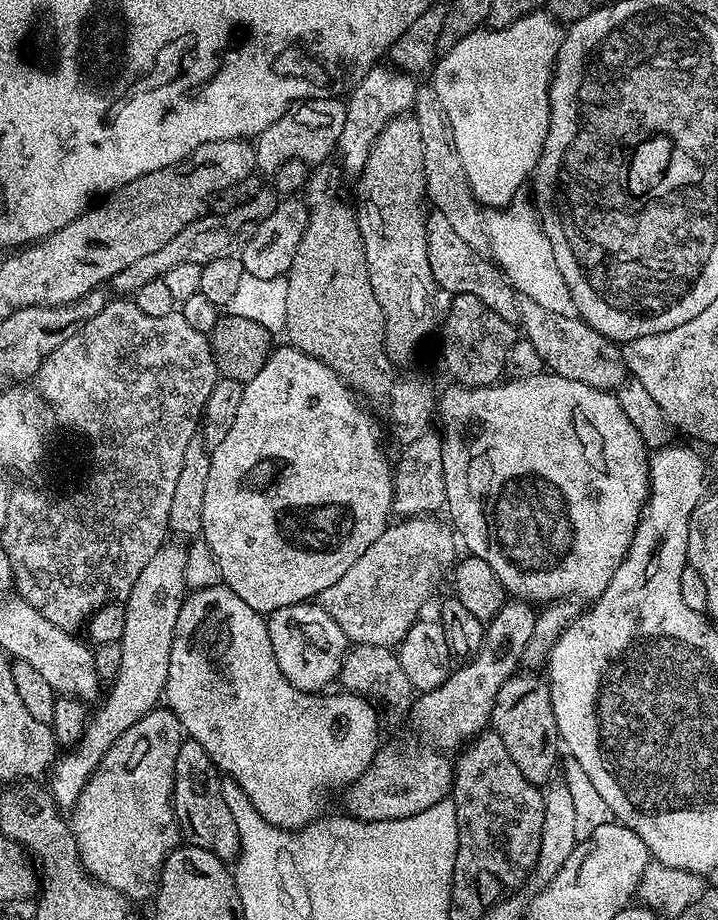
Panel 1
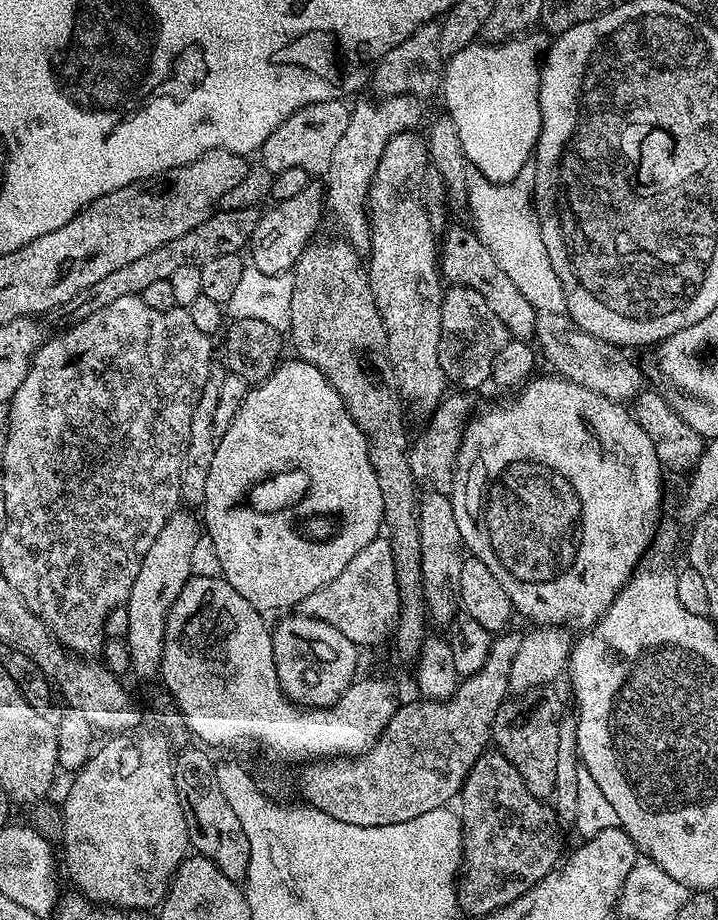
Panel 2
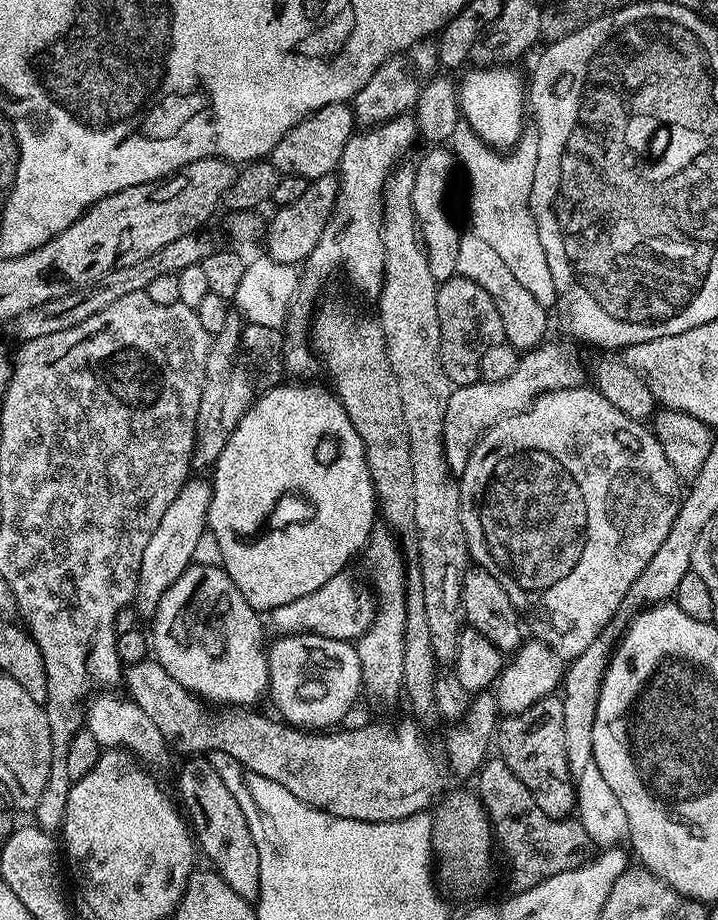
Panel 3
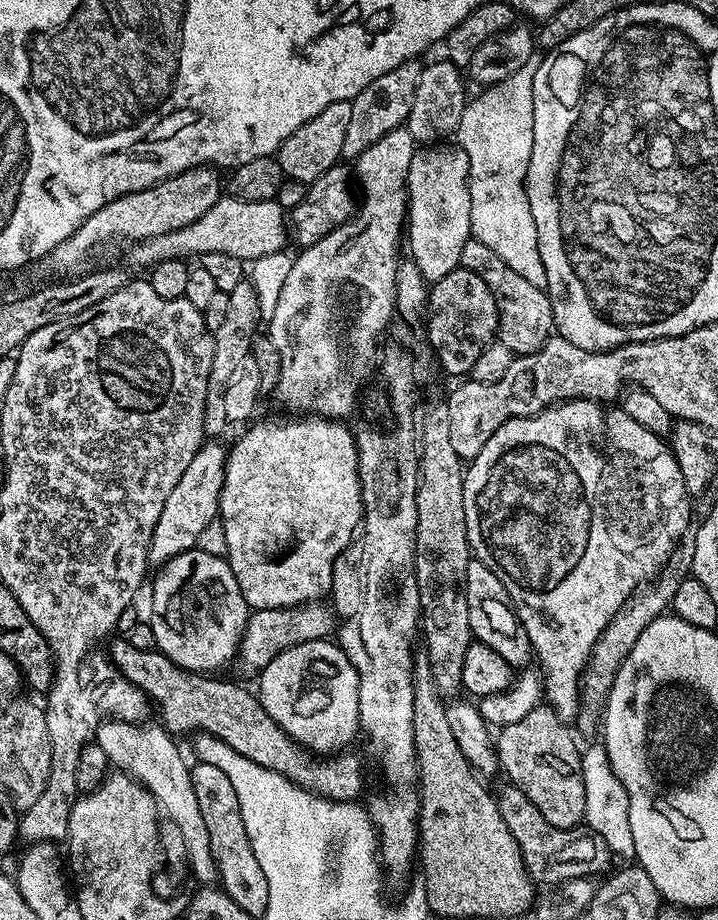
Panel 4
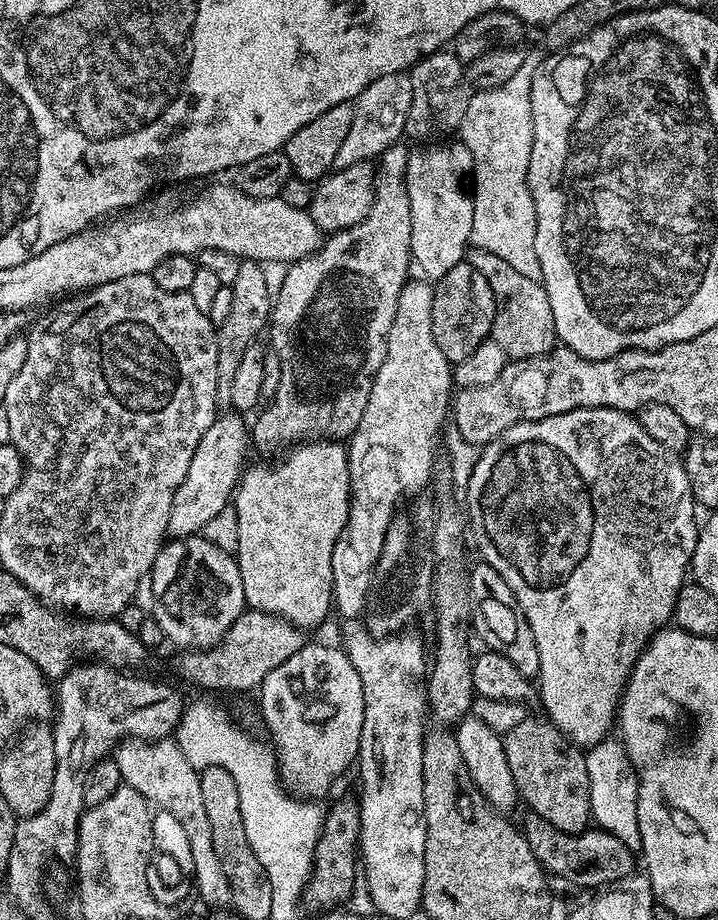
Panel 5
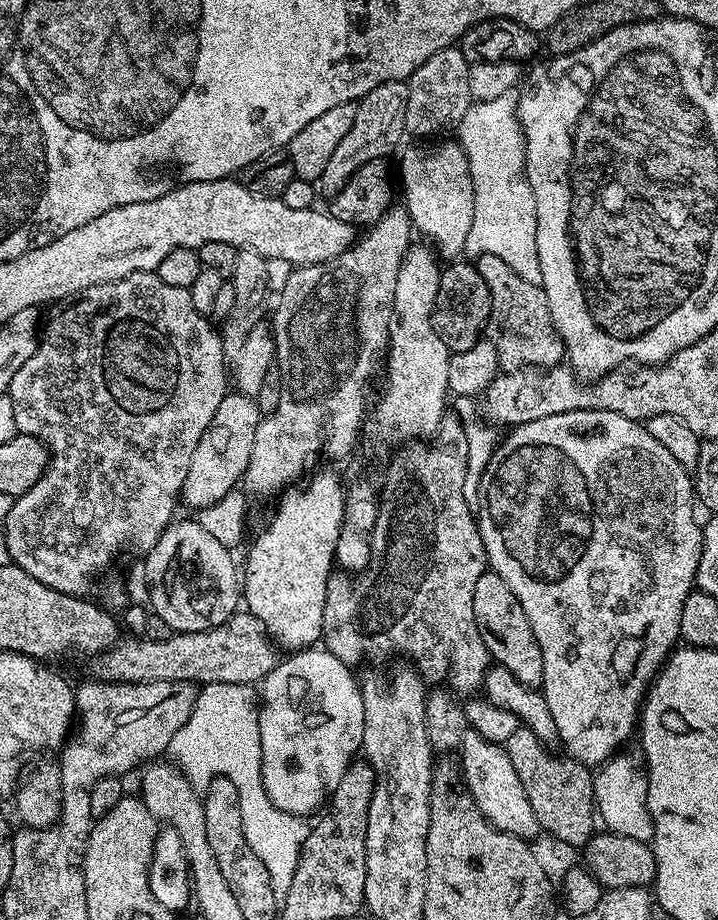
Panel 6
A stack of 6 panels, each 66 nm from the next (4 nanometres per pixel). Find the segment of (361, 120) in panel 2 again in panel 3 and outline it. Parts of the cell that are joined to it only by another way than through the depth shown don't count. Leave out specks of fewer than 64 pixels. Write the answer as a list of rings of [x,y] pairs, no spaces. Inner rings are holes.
[[[405,114],[365,127],[346,142],[346,150],[342,150],[338,169],[336,209],[332,211],[332,219],[325,226],[322,238],[302,265],[299,299],[314,299],[320,283],[339,268],[348,275],[349,282],[358,291],[365,292],[372,298],[379,297],[380,287],[384,285],[384,187],[388,173],[407,157],[404,155],[407,154],[408,147],[417,143],[417,140],[416,117]]]

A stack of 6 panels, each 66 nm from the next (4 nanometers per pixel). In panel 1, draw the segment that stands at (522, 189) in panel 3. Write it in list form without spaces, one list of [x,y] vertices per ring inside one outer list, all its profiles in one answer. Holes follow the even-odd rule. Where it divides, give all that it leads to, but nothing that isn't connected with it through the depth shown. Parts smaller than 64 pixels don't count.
[[[517,194],[508,207],[489,211],[486,219],[491,259],[516,292],[525,300],[538,302],[542,310],[576,316],[574,298],[570,298],[566,278],[562,278],[554,262],[554,250],[550,250],[550,238],[546,238],[535,203],[529,197],[527,200],[524,194]]]

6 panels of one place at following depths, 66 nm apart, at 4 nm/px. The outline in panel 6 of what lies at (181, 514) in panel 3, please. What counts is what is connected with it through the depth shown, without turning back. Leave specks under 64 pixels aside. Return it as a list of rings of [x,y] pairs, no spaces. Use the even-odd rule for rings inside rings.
[[[232,390],[222,398],[214,418],[206,426],[201,441],[194,449],[182,491],[183,503],[188,503],[193,510],[205,508],[221,500],[227,492],[233,491],[243,481],[244,471],[252,460],[256,428],[261,419],[260,407],[256,405],[253,397]]]

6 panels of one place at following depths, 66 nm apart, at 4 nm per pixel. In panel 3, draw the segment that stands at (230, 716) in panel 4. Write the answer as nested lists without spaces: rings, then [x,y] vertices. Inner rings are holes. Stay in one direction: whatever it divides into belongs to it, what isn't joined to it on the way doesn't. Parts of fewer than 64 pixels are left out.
[[[155,658],[127,665],[122,672],[122,684],[128,687],[127,695],[135,704],[142,706],[150,722],[162,730],[162,738],[171,751],[173,748],[176,752],[188,752],[184,754],[225,752],[243,768],[249,768],[254,774],[262,774],[262,778],[270,778],[270,782],[278,782],[278,786],[286,786],[294,798],[326,814],[375,824],[405,820],[419,812],[427,813],[455,785],[452,784],[455,780],[471,781],[489,755],[488,744],[490,748],[498,728],[498,709],[495,695],[492,694],[476,694],[471,697],[463,721],[449,727],[452,729],[444,736],[444,752],[435,752],[431,742],[424,737],[423,730],[416,725],[419,723],[412,718],[398,721],[396,728],[387,728],[384,724],[368,724],[365,728],[352,728],[349,732],[333,731],[331,734],[294,728],[279,718],[272,721],[270,717],[256,712],[260,710],[249,710],[244,706],[229,707],[221,711],[224,713],[217,720],[211,720],[204,713],[205,705],[200,697],[170,678],[170,674],[166,674],[166,670]]]

